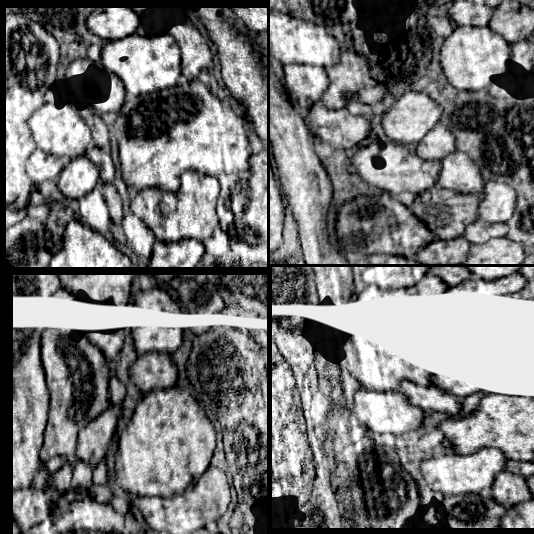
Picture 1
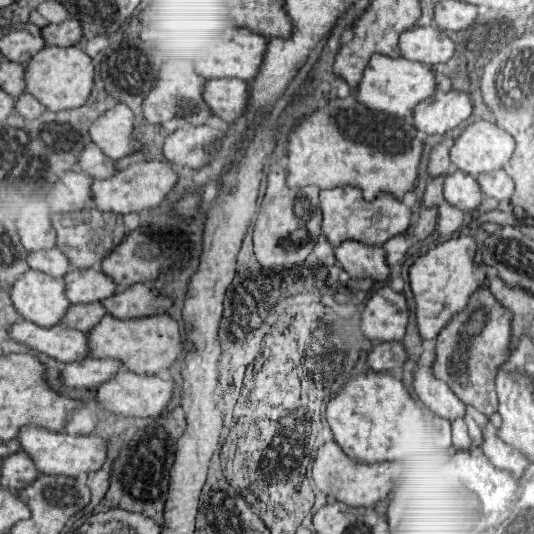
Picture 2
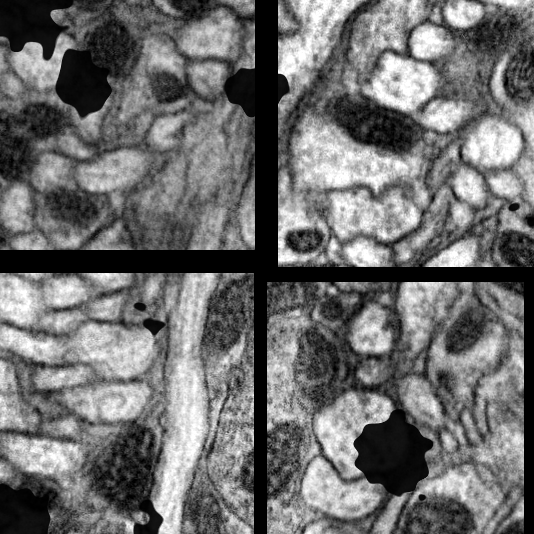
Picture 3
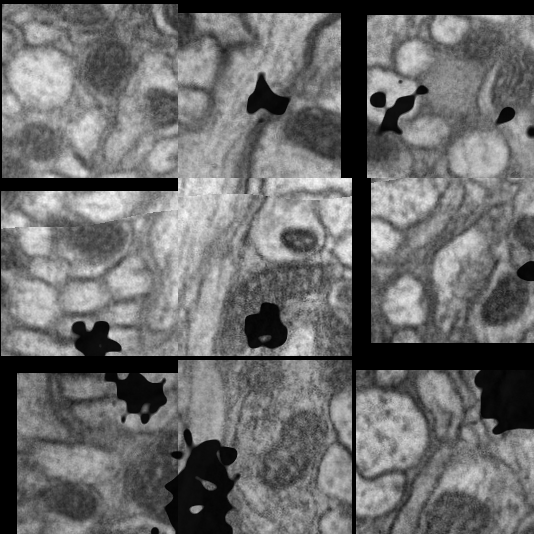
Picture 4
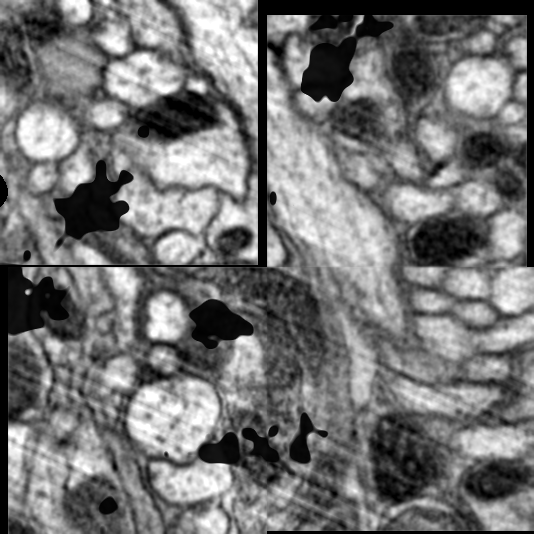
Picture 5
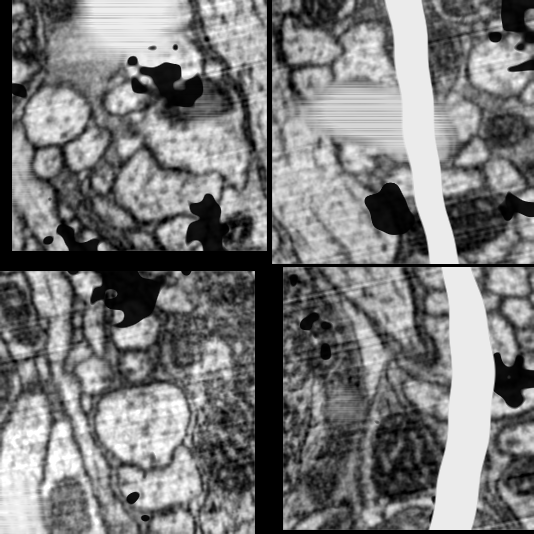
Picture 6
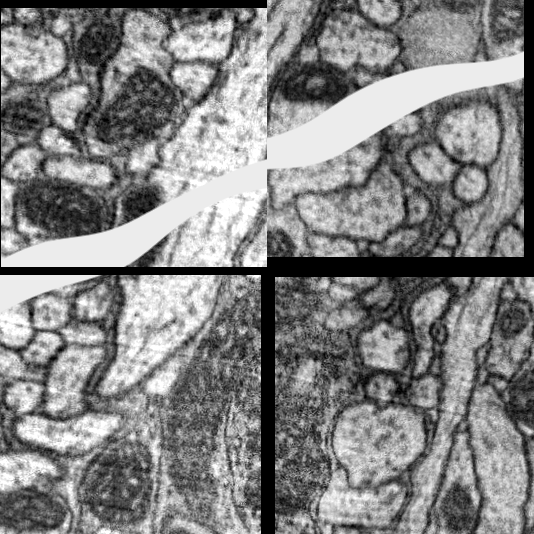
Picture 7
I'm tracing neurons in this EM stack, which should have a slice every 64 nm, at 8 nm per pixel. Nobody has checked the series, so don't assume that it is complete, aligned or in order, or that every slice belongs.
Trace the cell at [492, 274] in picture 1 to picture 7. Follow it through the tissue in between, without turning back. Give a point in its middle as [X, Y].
[9, 319]

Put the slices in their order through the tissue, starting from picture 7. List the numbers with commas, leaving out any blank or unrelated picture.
7, 6, 5, 4, 3, 2, 1

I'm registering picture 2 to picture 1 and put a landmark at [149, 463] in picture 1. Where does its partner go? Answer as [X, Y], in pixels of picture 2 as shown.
[394, 433]

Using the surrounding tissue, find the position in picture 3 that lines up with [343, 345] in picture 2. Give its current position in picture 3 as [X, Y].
[333, 360]

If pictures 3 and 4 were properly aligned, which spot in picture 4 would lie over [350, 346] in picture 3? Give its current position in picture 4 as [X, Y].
[386, 316]

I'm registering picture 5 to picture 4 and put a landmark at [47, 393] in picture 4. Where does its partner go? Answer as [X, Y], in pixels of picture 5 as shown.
[513, 375]

